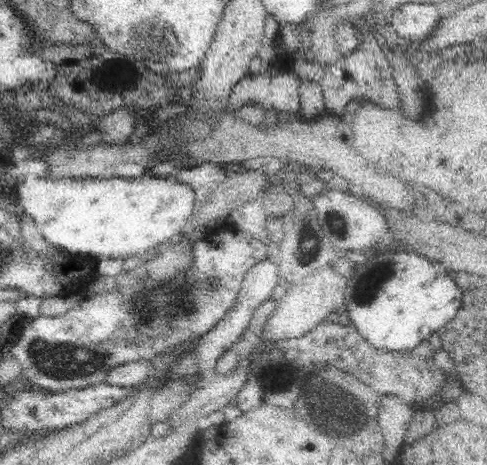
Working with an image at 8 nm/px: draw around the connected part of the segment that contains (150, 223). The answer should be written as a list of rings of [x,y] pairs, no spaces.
[[[149,173],[141,179],[124,177],[114,180],[48,180],[27,175],[18,186],[18,201],[25,213],[36,220],[38,232],[44,240],[58,249],[65,257],[76,256],[84,260],[96,258],[120,258],[120,256],[138,256],[144,252],[152,253],[169,241],[177,239],[188,227],[193,213],[194,193],[186,180],[172,176],[158,177]]]

